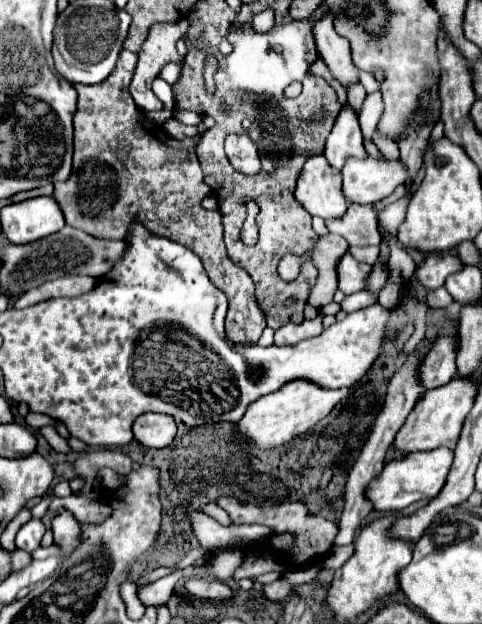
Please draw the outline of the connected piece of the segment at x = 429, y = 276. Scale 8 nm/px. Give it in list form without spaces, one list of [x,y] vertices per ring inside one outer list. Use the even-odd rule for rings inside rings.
[[[426,253],[424,261],[416,267],[416,279],[428,291],[434,291],[434,289],[444,285],[448,275],[462,271],[462,267],[464,267],[464,263],[454,255]]]

